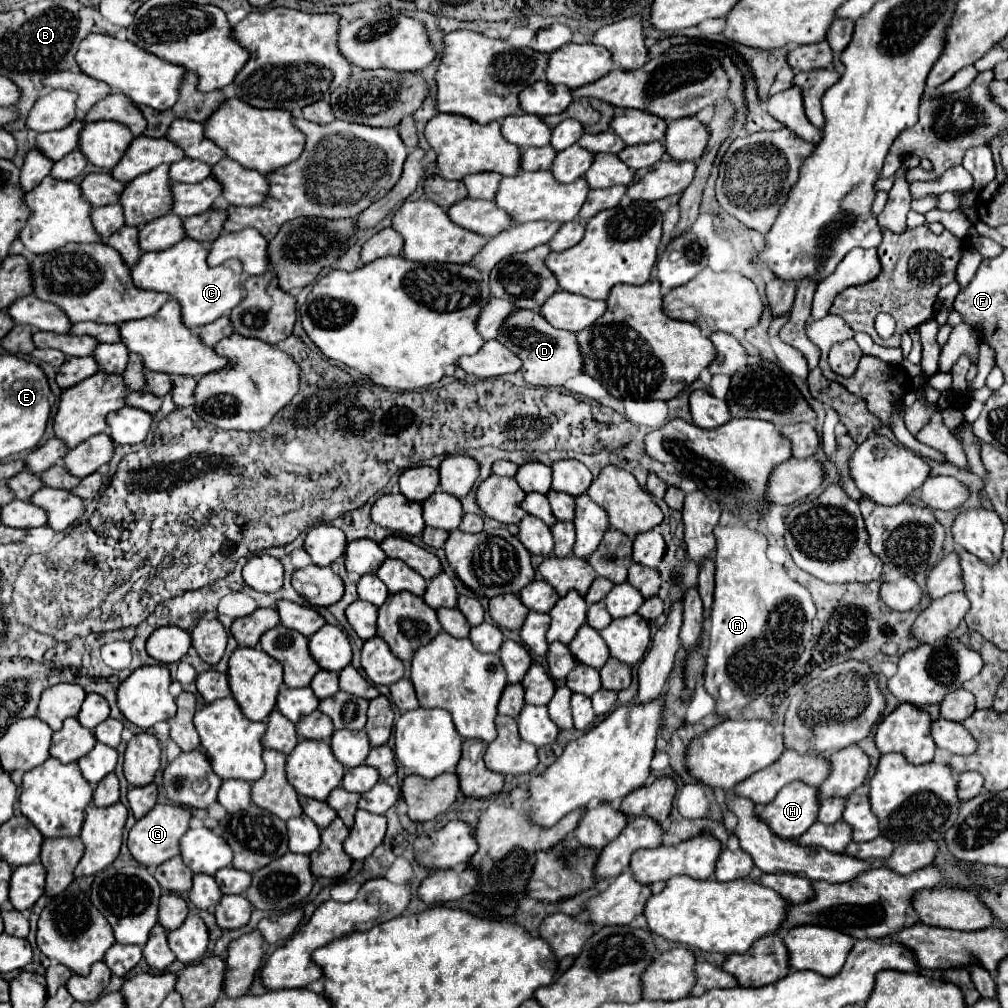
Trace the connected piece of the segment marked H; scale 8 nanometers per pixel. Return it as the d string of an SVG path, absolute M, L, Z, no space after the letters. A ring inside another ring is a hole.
M787 785L779 795L757 811L757 817L769 825L781 839L799 839L815 821L819 809L819 791L809 785Z

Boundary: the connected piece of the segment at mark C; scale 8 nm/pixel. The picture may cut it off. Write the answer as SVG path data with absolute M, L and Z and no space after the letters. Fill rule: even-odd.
M185 237L169 249L143 253L129 273L137 289L163 291L175 297L177 303L181 305L183 325L193 329L209 321L215 321L221 315L227 315L243 299L241 283L245 275L241 273L241 265L237 265L237 261L225 261L225 265L209 267L207 255L209 255L207 245L201 245L199 241L189 241L189 237Z

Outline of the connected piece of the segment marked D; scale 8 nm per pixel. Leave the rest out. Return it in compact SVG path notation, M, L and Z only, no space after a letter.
M515 309L501 325L497 341L501 341L511 353L515 353L523 365L521 375L531 385L557 387L567 379L581 373L581 353L577 353L577 339L569 331L553 329L537 311Z

